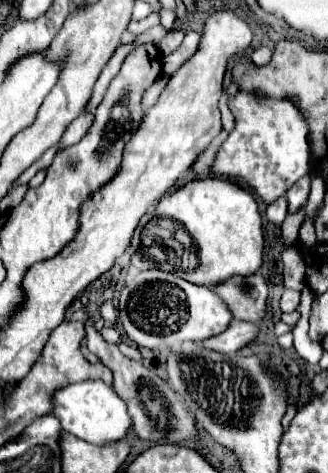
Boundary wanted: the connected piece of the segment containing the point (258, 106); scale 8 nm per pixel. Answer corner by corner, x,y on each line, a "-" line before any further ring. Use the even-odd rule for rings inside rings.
238,91
228,107
234,115
234,129
216,151
212,173
216,177
244,181
264,203
272,203
312,169
312,151
308,145
308,121
288,99
264,97
258,91

